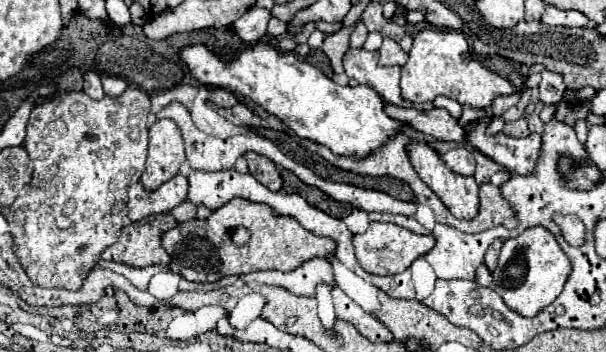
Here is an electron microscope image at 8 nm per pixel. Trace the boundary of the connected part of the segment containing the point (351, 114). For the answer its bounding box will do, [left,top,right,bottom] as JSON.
[182,43,406,159]

